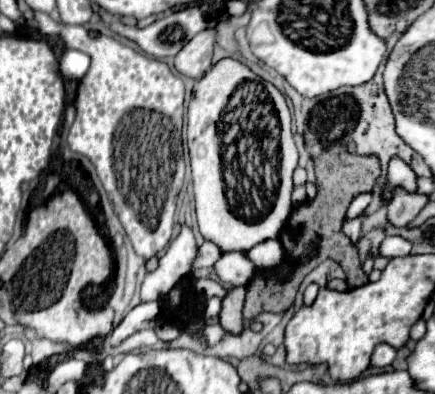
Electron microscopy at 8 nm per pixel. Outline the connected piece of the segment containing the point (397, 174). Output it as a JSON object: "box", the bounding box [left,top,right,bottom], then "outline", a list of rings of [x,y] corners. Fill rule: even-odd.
{"box":[385,158,415,198],"outline":[[[393,158],[389,162],[389,172],[387,172],[387,184],[385,184],[385,198],[391,198],[393,190],[397,186],[403,186],[409,192],[415,192],[415,174],[413,170],[399,158]]]}

